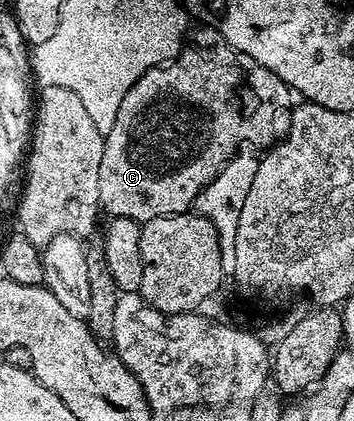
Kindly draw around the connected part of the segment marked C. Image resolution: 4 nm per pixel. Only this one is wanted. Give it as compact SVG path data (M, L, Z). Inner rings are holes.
M218 35L208 36L211 47L180 51L171 62L145 72L125 93L101 153L99 201L108 216L129 217L142 225L153 221L153 217L182 215L236 153L246 147L274 148L289 133L293 92L287 83L265 65L257 65L253 57L229 47Z

